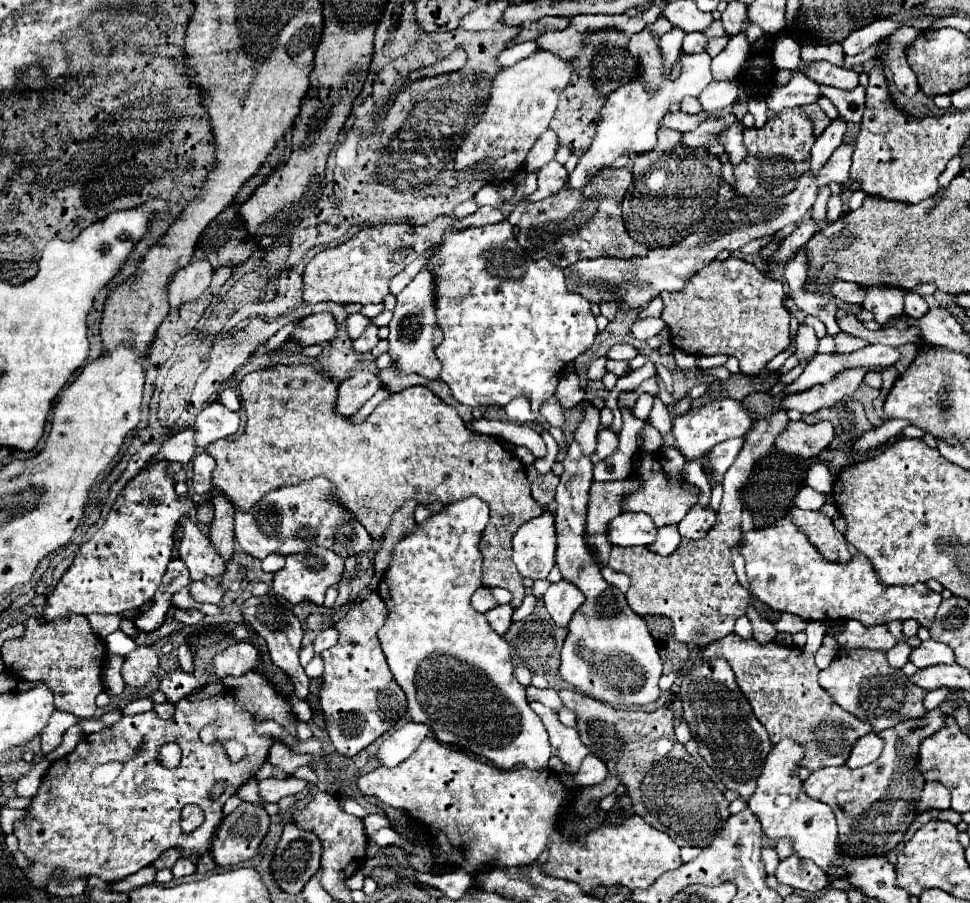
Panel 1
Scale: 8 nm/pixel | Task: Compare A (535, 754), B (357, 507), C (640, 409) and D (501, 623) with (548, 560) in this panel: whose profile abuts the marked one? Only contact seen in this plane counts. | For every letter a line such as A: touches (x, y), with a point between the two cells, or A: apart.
A: apart
B: touches (511, 544)
C: apart
D: apart

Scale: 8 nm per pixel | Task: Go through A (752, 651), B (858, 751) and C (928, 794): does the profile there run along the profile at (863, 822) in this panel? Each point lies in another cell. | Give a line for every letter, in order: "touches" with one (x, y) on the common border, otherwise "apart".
A: touches (828, 766)
B: touches (871, 762)
C: touches (918, 797)

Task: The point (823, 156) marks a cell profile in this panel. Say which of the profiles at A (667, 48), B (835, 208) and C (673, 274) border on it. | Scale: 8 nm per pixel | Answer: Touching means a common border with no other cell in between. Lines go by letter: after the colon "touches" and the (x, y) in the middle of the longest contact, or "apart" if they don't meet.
A: apart
B: apart
C: touches (825, 164)

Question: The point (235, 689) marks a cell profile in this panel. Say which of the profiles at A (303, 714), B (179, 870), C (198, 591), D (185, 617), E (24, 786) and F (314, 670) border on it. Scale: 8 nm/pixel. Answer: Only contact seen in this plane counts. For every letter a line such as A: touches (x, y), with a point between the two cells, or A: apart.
A: touches (292, 708)
B: touches (187, 857)
C: apart
D: apart
E: touches (42, 779)
F: apart

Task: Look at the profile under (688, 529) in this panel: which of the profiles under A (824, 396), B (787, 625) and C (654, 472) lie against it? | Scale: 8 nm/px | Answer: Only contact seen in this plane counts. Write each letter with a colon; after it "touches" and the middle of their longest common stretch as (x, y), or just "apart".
A: apart
B: apart
C: touches (686, 513)

